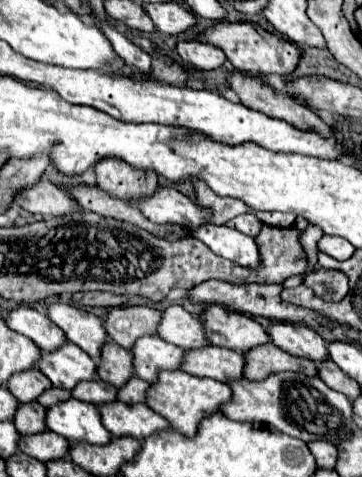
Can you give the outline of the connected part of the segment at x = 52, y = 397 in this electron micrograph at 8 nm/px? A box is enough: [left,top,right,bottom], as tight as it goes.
[39,387,73,407]

